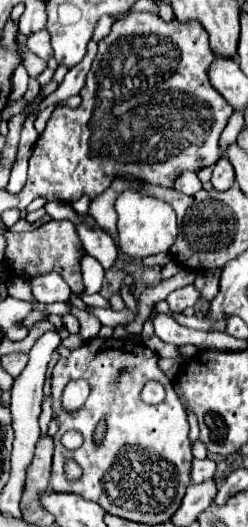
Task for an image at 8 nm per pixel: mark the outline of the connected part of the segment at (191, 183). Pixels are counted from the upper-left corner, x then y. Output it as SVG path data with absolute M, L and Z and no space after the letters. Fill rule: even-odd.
M182 173L182 177L178 177L176 181L176 189L182 191L184 195L194 195L202 189L202 183L196 173Z

